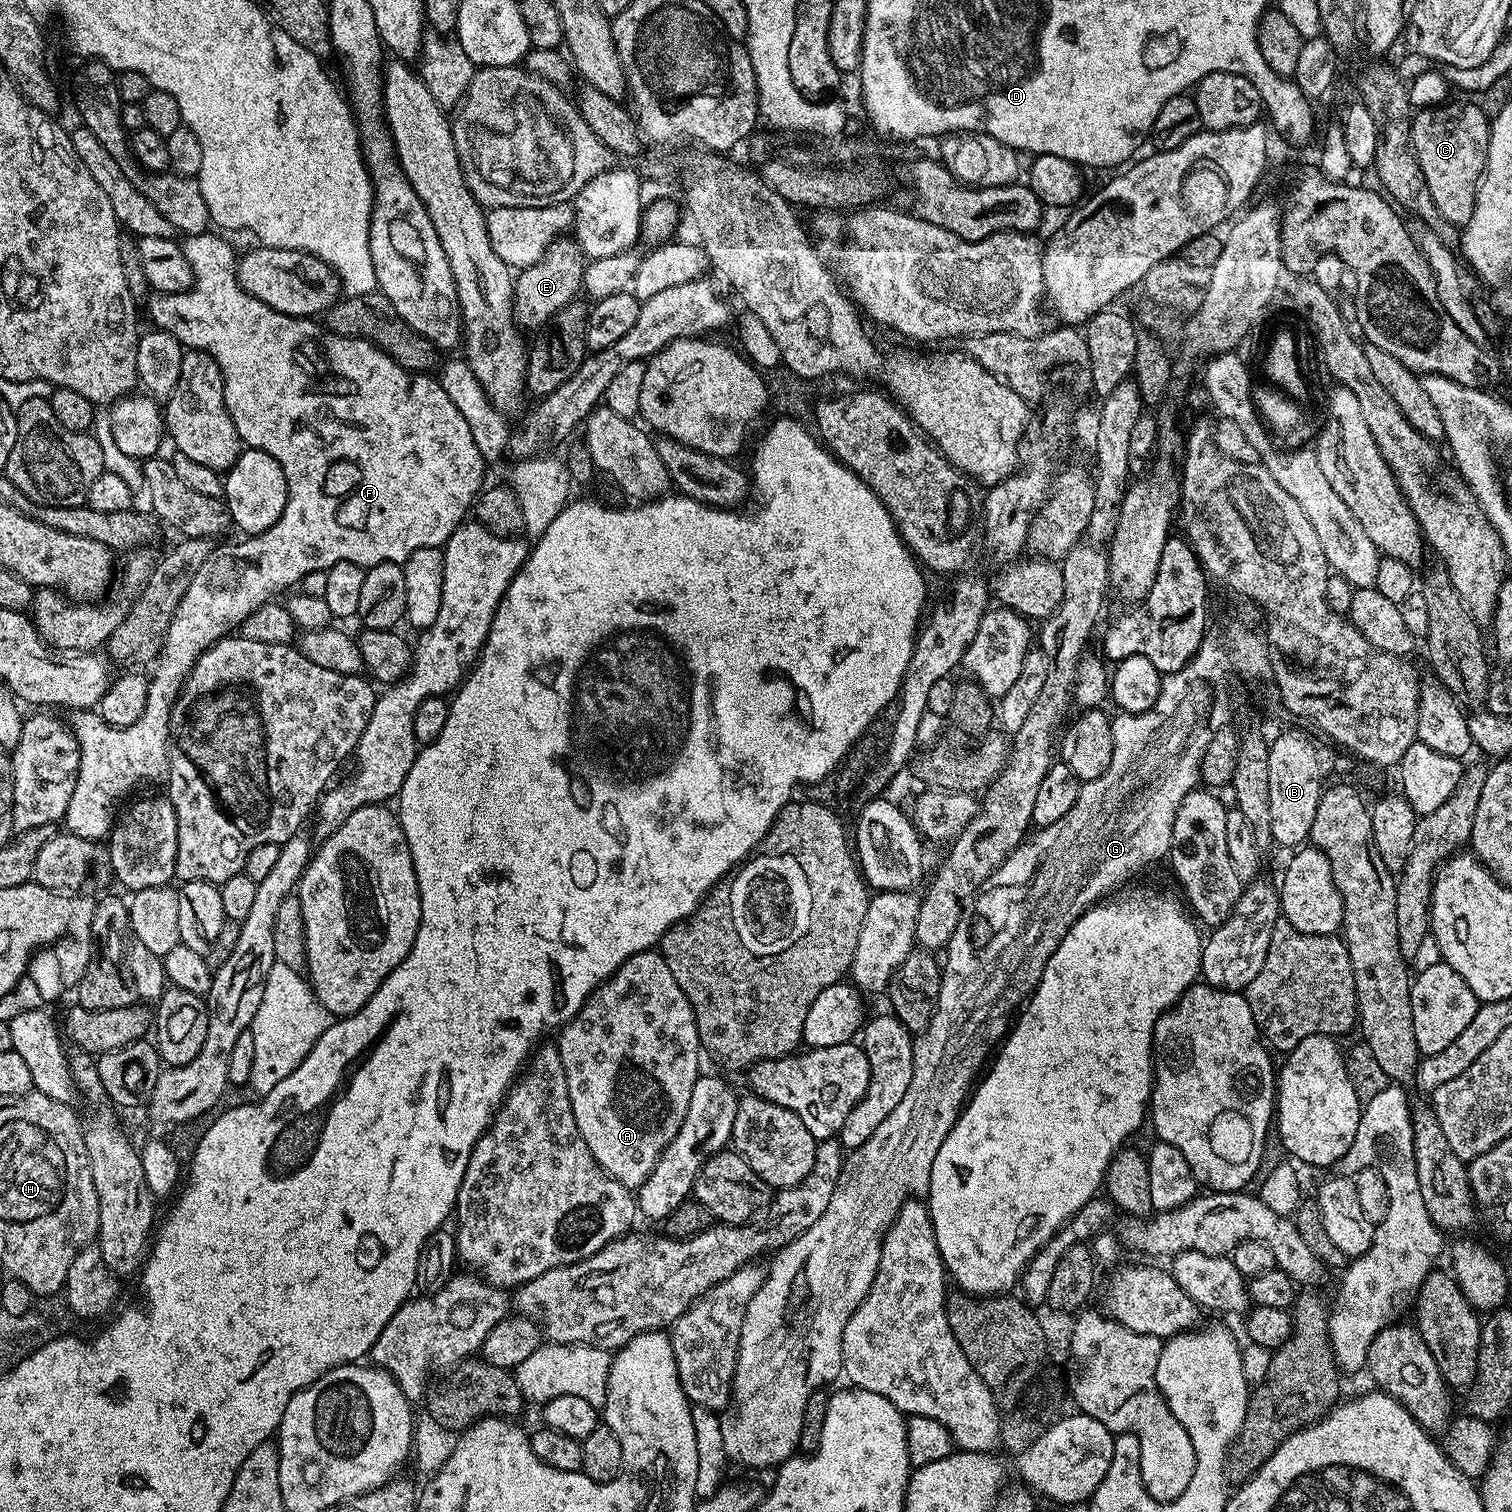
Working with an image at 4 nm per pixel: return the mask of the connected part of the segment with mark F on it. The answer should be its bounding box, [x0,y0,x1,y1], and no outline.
[62,231,486,842]

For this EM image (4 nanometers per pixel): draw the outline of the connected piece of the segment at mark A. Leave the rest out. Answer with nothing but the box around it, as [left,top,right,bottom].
[558,950,702,1190]

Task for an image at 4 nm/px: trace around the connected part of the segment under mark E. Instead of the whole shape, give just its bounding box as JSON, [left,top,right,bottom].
[512,238,586,330]

